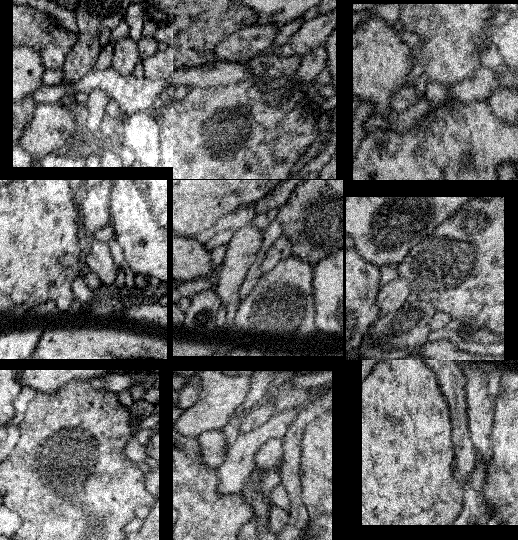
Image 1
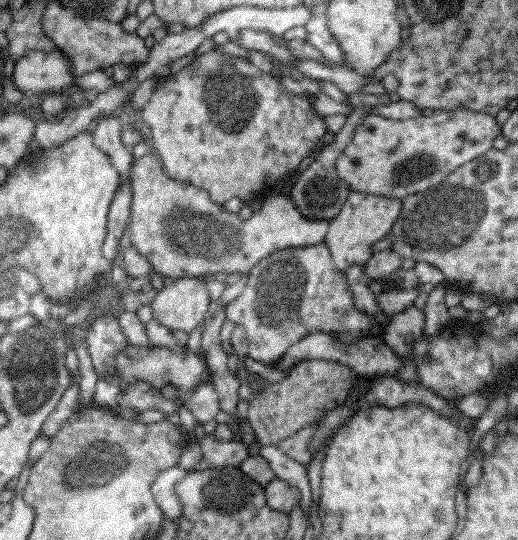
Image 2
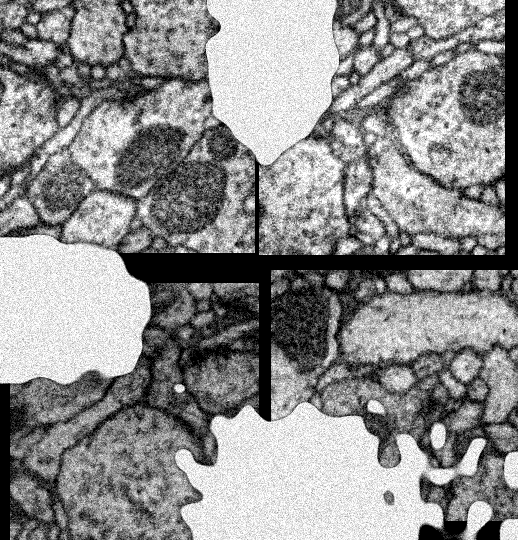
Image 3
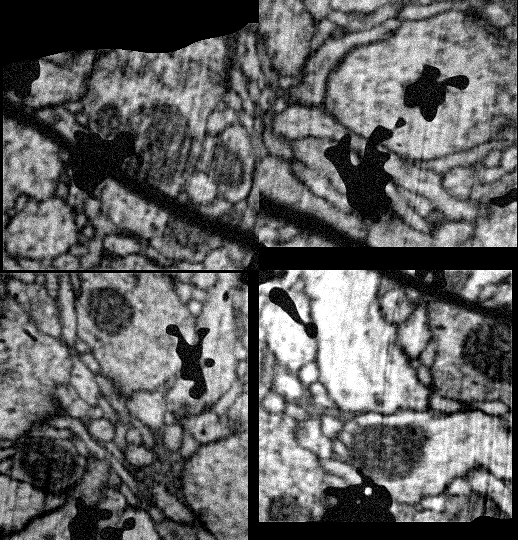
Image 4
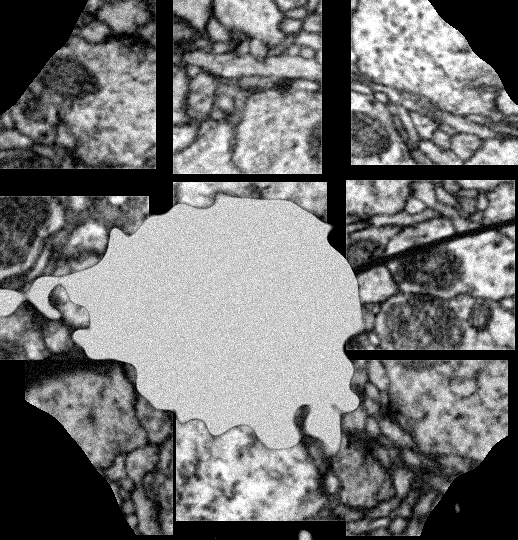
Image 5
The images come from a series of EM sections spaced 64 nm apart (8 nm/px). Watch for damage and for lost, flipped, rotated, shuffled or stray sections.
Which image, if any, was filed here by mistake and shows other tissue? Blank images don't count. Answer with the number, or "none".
none

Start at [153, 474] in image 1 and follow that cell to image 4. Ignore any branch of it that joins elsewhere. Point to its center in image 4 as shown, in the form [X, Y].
[507, 293]

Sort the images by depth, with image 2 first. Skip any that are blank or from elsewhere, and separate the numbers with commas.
2, 5, 3, 4, 1

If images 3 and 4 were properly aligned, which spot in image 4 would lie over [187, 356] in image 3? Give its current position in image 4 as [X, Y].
[272, 74]

